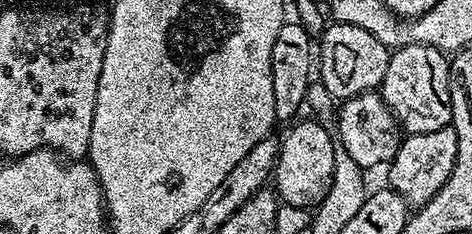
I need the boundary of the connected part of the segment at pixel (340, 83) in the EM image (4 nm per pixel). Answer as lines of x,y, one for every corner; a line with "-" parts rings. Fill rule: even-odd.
329,23
321,41
319,37
319,82
336,99
346,99
376,90
383,75
387,75
390,52
388,45
379,43
379,39
375,39
371,31
363,31
363,27

